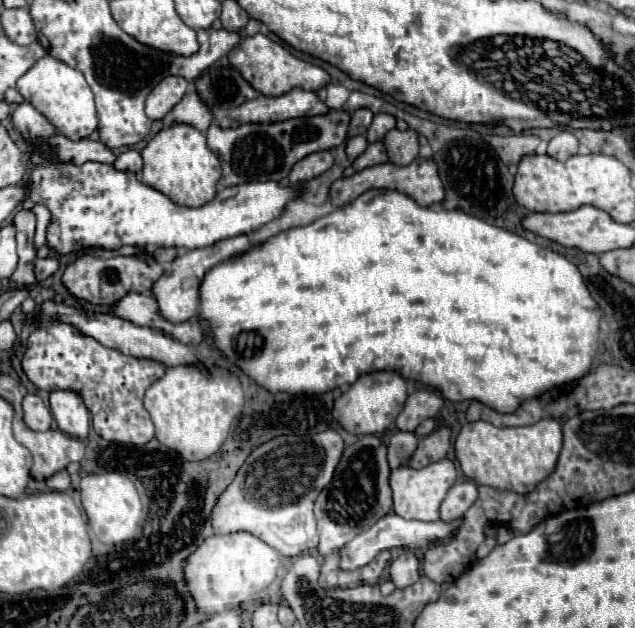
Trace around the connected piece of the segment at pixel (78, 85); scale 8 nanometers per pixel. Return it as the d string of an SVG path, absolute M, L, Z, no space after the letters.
M49 54L37 60L17 80L17 90L25 98L25 102L33 104L61 134L65 134L71 140L87 138L97 128L97 110L95 110L93 92L87 86L83 74L77 68L71 68L69 64Z

